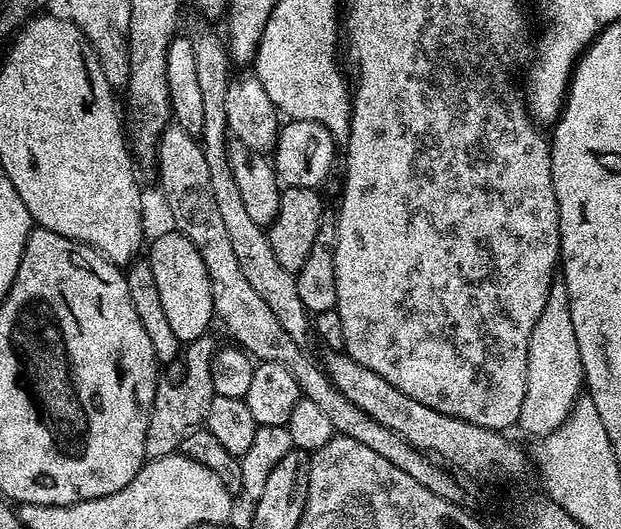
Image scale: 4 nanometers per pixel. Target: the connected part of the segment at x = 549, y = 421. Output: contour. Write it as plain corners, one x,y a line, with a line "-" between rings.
556,278
546,298
546,306
542,306
542,314
534,322
534,330
530,334
526,394
522,398
518,428
529,432
532,438
550,434
562,426
584,385
584,367
578,350
578,338
574,338
574,322
570,322
566,286
563,279

